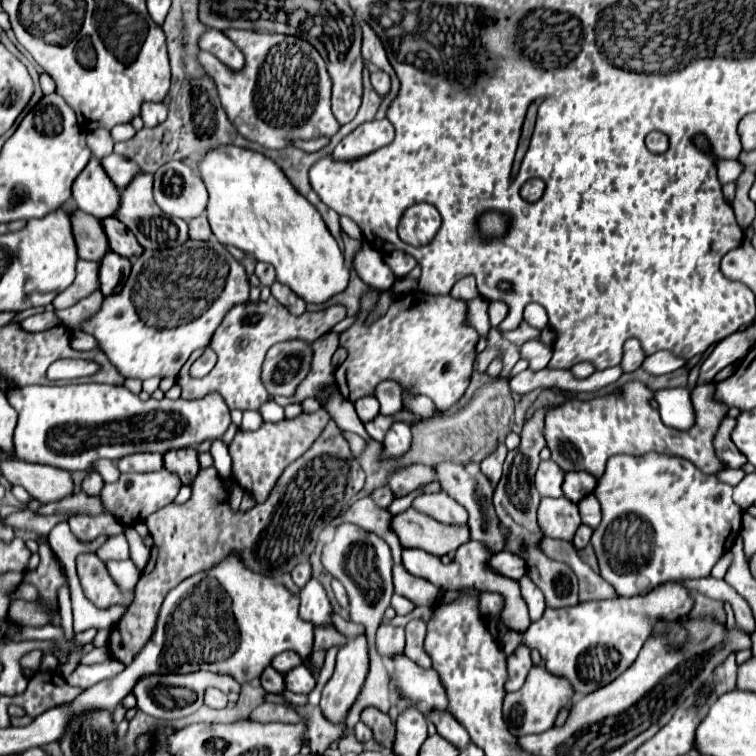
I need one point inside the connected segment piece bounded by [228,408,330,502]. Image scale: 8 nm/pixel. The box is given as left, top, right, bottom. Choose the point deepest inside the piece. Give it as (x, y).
(258, 458)

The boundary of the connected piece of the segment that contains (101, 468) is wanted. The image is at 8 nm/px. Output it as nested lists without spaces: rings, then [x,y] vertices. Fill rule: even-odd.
[[[96,462],[96,466],[92,466],[92,470],[98,472],[104,482],[116,482],[120,476],[120,470],[116,468],[114,462]]]

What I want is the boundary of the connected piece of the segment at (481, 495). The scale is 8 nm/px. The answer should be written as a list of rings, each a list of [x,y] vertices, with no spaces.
[[[442,462],[436,466],[440,484],[442,484],[442,492],[450,494],[458,504],[462,504],[468,510],[468,530],[470,530],[470,538],[476,542],[484,542],[484,546],[488,546],[488,550],[492,550],[494,554],[498,550],[504,550],[506,544],[506,536],[502,532],[500,520],[494,512],[494,504],[492,504],[492,494],[494,494],[494,486],[488,482],[488,478],[482,474],[480,464],[452,464],[452,462]]]

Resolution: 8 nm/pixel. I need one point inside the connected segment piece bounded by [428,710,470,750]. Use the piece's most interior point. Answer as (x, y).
(448, 727)

